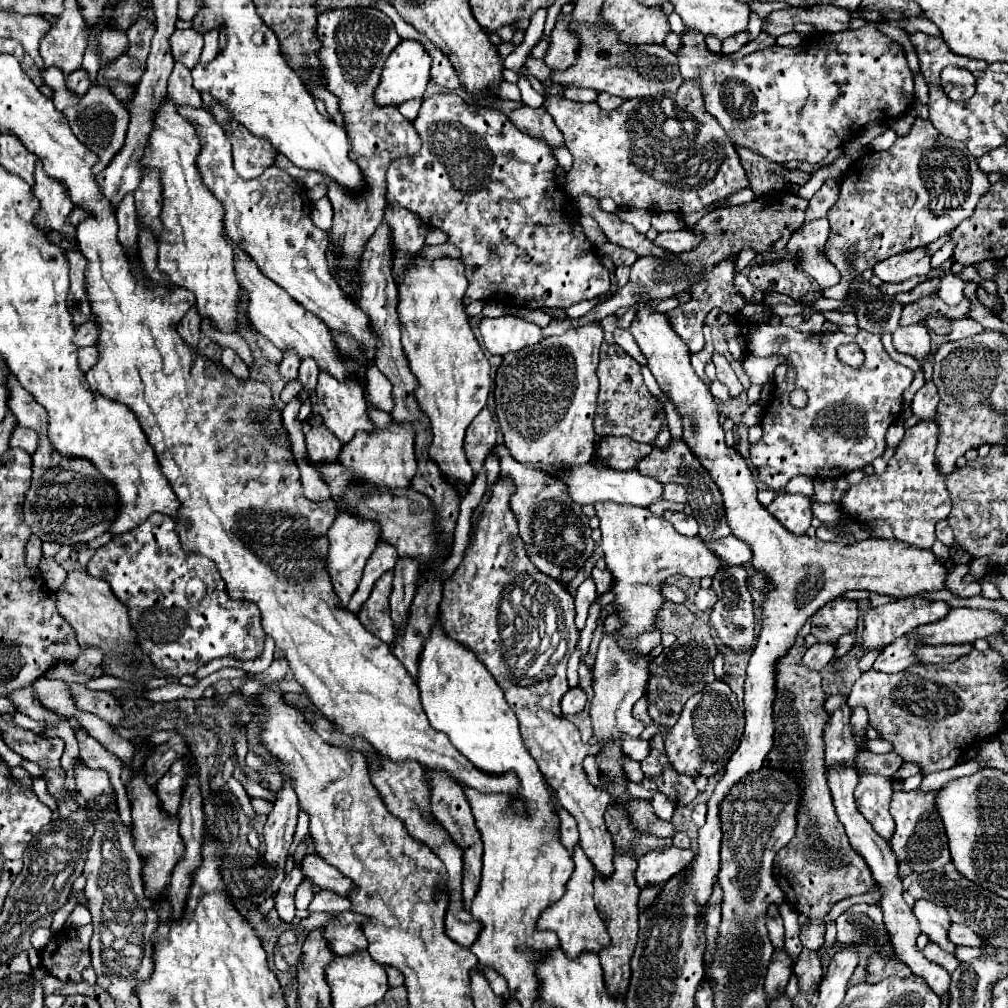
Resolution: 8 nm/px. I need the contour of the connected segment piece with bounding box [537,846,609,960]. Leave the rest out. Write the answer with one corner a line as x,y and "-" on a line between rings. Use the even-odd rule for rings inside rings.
579,846
575,848
573,862
575,862
575,872
569,878
569,884
567,884
565,894
553,906
549,906
541,914
541,918
537,922
537,930
541,930
541,932
543,930
551,930
551,932
555,932
559,936
561,950
571,960
579,958
579,954
583,954
583,952
597,954
601,948
609,948
609,934
607,934
605,922
601,920
597,908
595,908
593,899
595,866
591,864
591,860
585,856
585,852

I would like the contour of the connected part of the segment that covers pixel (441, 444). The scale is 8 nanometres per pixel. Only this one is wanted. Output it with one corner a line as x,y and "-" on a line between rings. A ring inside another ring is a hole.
411,260
411,266
399,284
397,312
403,332
403,350
411,372
419,382
417,402
421,412
431,420
433,442
429,456
449,480
463,480
469,484
473,480
473,470
463,452
463,438
467,426
487,404
491,366
471,332
469,316
463,306
465,290
467,278
461,260

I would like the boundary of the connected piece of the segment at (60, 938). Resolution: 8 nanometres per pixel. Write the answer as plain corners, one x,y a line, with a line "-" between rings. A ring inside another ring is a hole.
93,926
81,928
63,928
57,932
51,942
39,952
41,966
61,982
79,984
83,978
83,970
91,966
89,956
89,938
93,934
-
75,964
75,966
73,966
-
75,968
75,974
73,974

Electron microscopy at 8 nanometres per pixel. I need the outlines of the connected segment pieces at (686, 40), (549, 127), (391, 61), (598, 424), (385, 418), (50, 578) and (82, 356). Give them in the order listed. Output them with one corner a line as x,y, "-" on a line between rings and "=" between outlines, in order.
867,24
859,30
845,30
837,34
813,32
805,36
803,44
785,48
771,44
743,58
731,58
723,52
715,54
707,48
703,34
687,28
681,34
681,48
677,60
683,80
697,80
703,92
705,110
717,118
735,146
745,146
773,162
785,164
801,160
819,164
833,148
841,148
853,140
869,122
891,124
895,118
907,114
913,104
913,74
907,66
905,52
891,38
=
523,106
519,110
515,110
509,120
513,124
517,124
517,128
521,132
531,134
537,140
545,140
545,144
549,144
551,148
561,148
565,146
565,140
561,136
561,130
557,128
555,120
551,118
551,114
541,106
541,108
529,108
=
401,40
385,62
385,68
381,72
381,82
375,90
375,100
383,106
385,104
399,106
409,98
423,98
429,82
429,70
431,70
431,56
427,54
425,46
417,40
=
601,344
601,356
597,366
597,378
599,378
599,404
595,414
595,432
597,436
629,436
637,442
651,444
663,424
663,416
657,410
657,404
653,396
649,394
647,386
643,384
641,366
635,364
635,360
619,346
=
368,408
368,415
371,418
371,421
379,429
384,429
388,427
393,421
390,413
386,413
379,409
=
42,556
38,568
41,571
44,580
46,580
45,583
47,587
54,591
61,586
67,574
64,568
52,557
46,558
=
95,346
79,348
79,364
85,372
89,372
89,368
93,368
93,364
97,364
97,348

